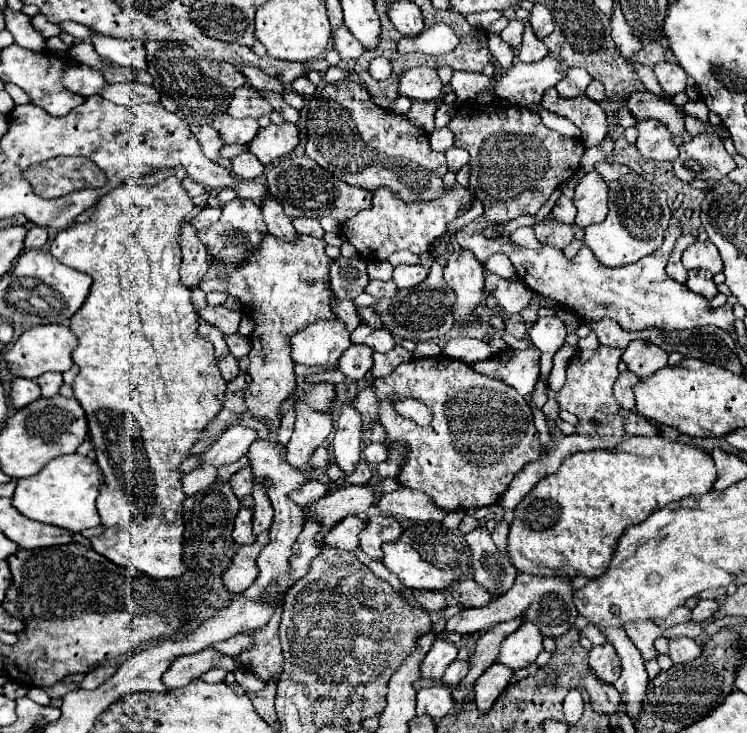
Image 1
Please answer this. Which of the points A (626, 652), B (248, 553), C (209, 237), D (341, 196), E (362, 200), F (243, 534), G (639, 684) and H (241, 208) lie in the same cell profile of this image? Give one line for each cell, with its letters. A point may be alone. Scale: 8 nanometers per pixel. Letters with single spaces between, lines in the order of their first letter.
A G
B
C H
D E
F

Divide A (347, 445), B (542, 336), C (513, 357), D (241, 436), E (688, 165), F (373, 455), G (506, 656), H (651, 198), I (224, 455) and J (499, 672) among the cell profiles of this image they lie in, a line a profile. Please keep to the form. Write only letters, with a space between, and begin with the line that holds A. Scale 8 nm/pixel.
A
B
C
D I
E
F
G
H
J

